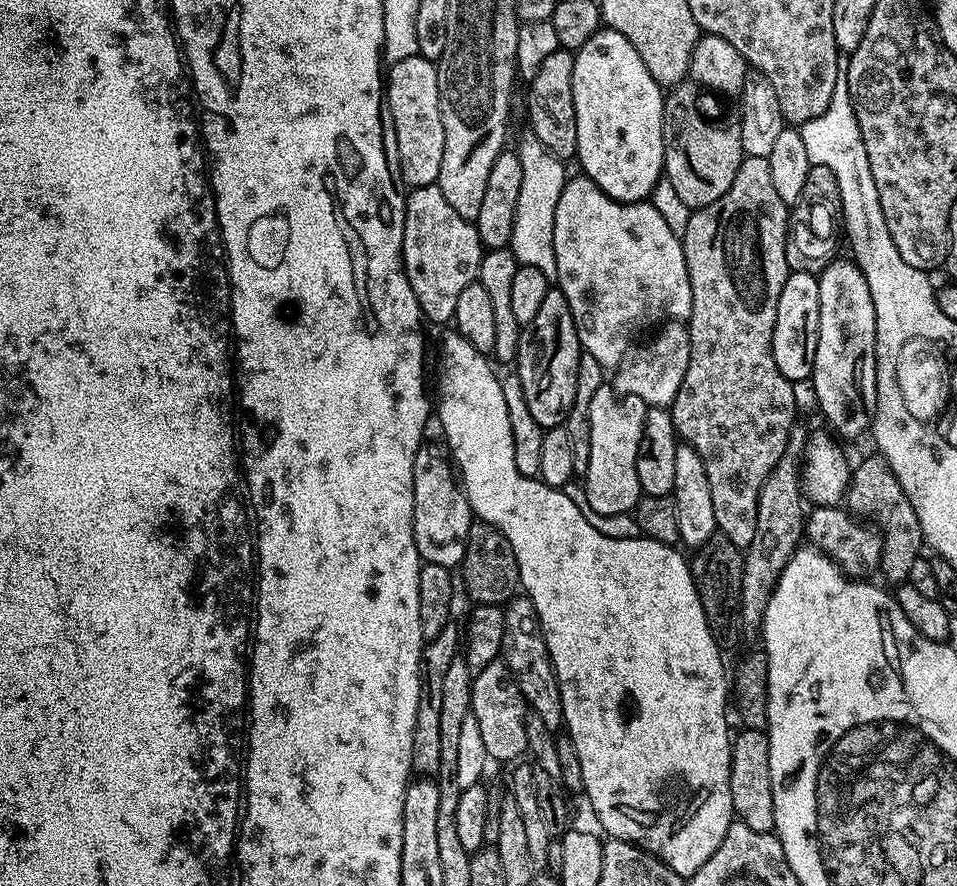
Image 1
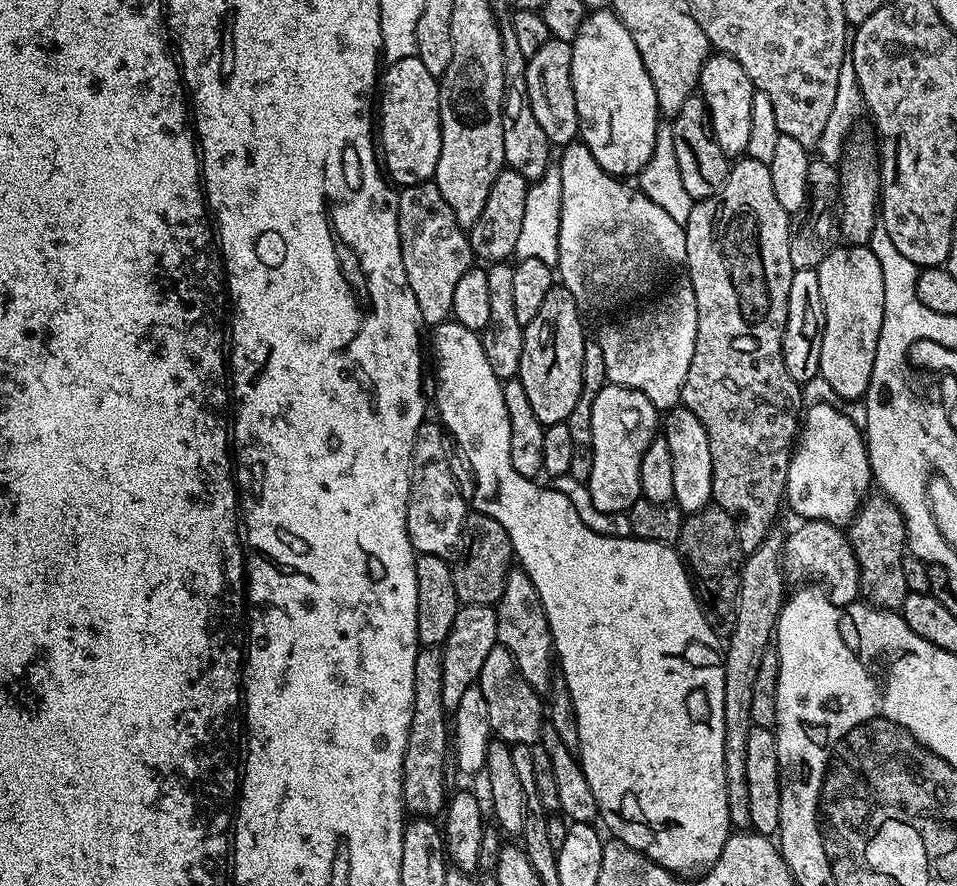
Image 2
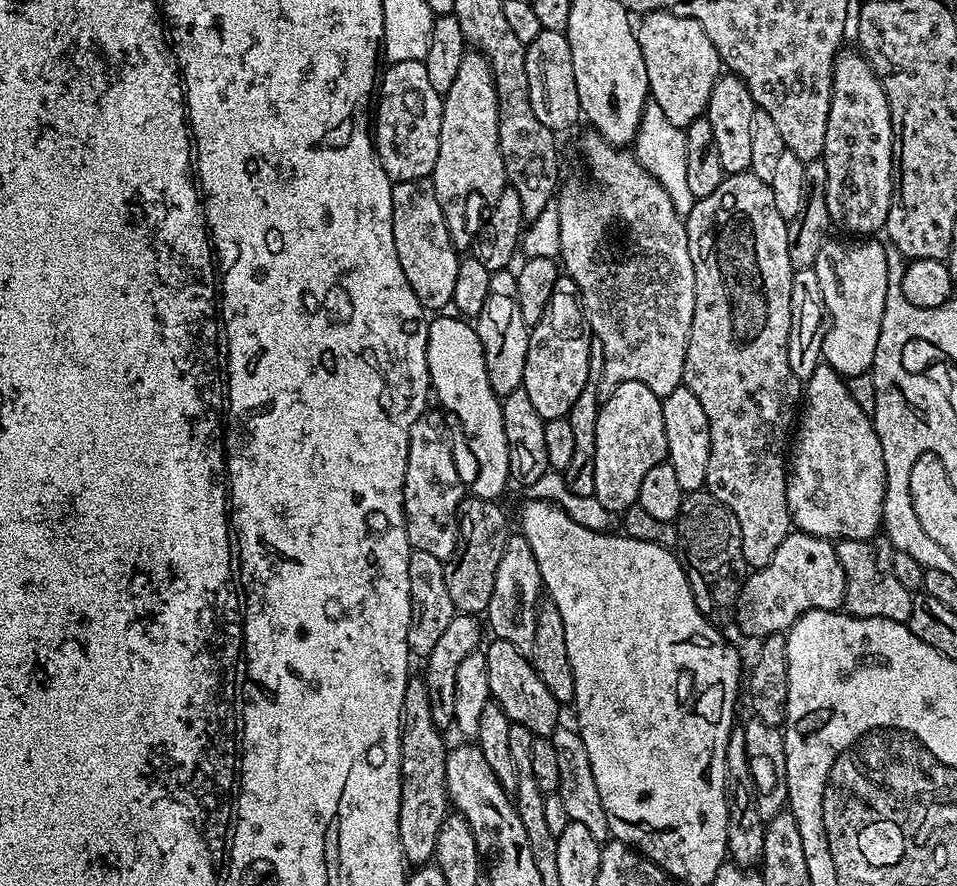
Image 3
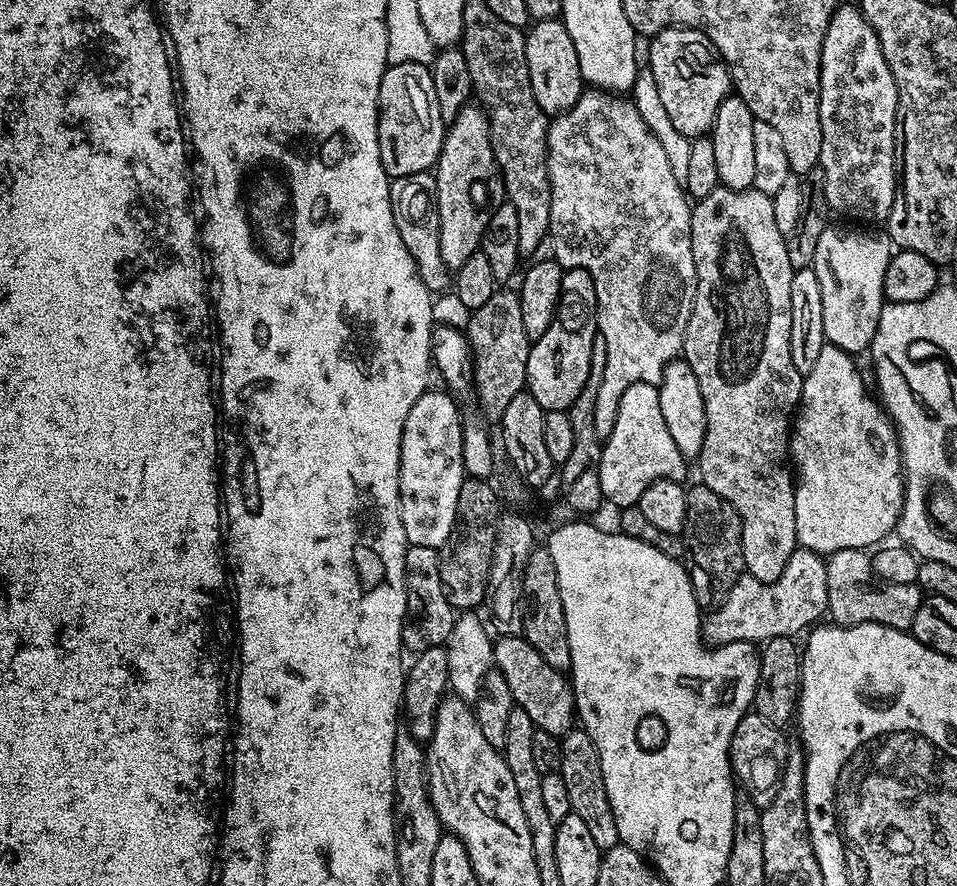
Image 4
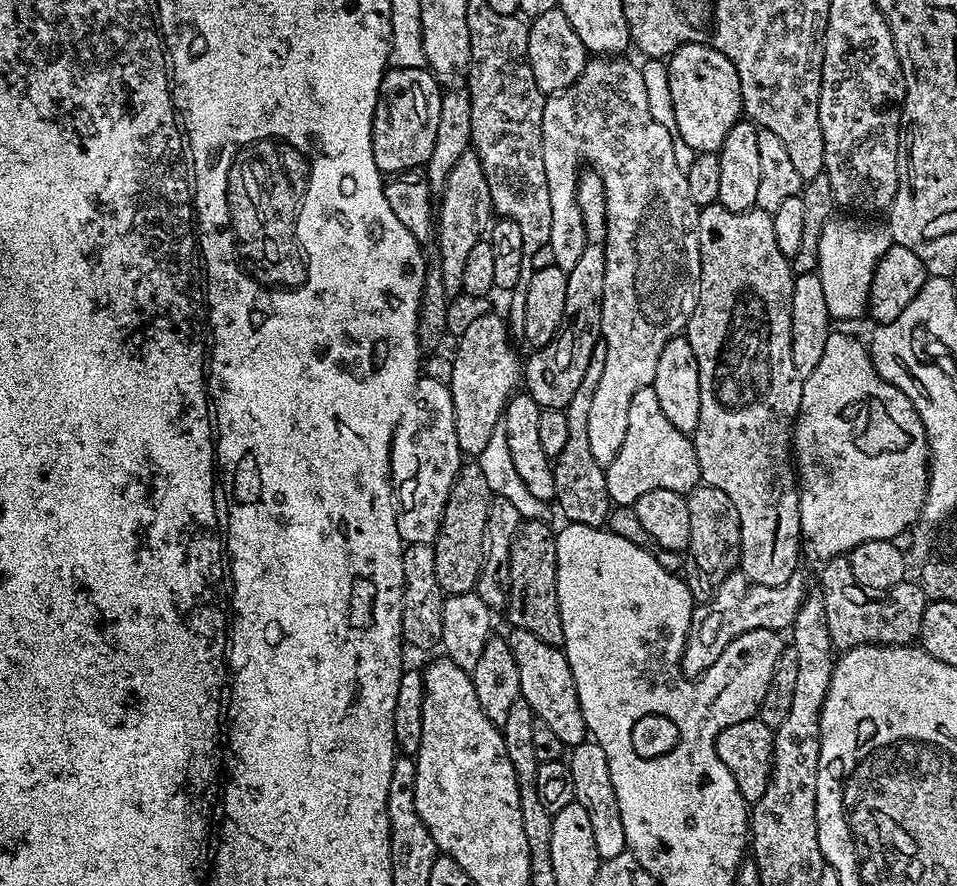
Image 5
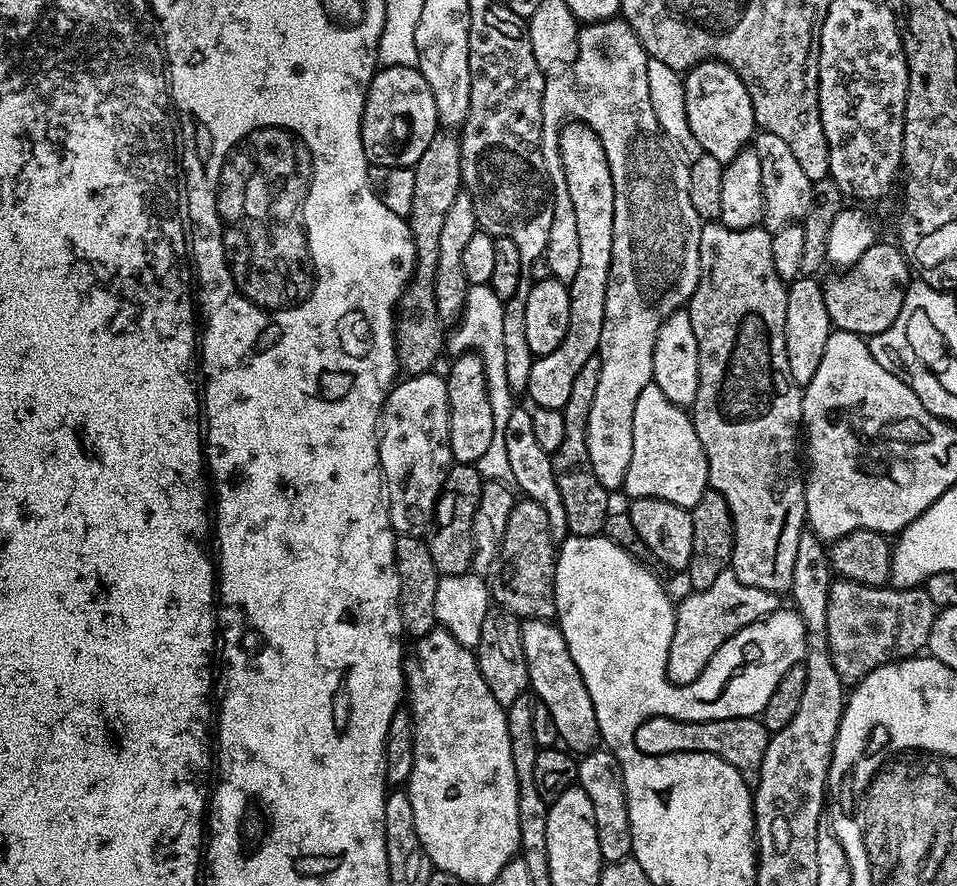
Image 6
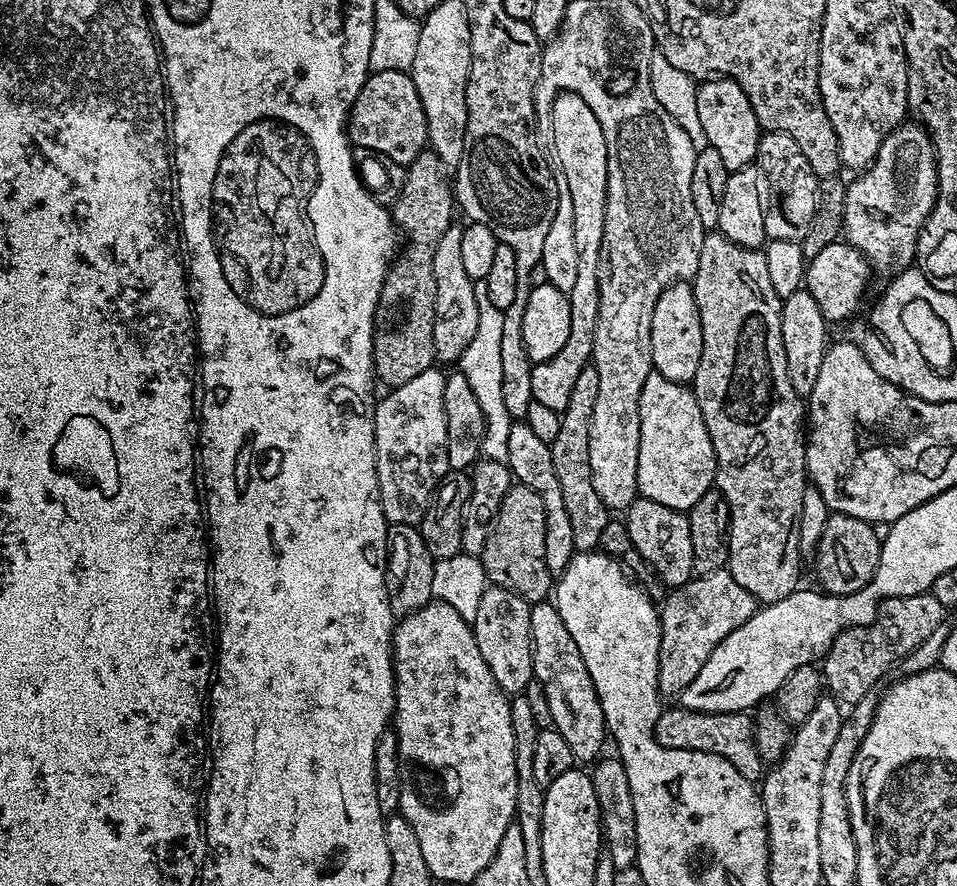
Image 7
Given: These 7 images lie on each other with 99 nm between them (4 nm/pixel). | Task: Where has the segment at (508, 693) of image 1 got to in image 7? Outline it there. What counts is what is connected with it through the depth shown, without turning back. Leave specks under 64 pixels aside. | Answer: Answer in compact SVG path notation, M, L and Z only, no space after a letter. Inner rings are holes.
M551 599L542 600L531 605L531 609L532 670L546 690L552 727L566 738L577 762L595 761L604 751L606 725L590 670L586 670L586 662L582 662L582 654L578 654L578 646L574 638L570 638L570 630L566 630L566 622L562 622L555 603Z

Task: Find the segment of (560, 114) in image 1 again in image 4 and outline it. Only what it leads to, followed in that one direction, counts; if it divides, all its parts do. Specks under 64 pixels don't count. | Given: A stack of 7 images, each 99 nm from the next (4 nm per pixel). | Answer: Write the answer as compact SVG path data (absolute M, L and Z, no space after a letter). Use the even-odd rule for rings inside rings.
M563 19L538 20L527 29L526 66L530 70L530 86L538 106L555 118L566 108L572 108L574 102L586 91L582 70L578 66L578 50L574 50L574 41L566 31Z

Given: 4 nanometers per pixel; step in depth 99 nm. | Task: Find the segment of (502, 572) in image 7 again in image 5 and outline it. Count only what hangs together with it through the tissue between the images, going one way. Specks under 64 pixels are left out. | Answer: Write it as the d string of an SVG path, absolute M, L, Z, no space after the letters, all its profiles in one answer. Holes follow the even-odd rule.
M524 520L510 546L506 605L509 625L512 628L530 630L530 634L538 634L538 638L542 638L542 642L547 644L563 645L564 627L560 617L557 582L558 550L553 525L542 521Z

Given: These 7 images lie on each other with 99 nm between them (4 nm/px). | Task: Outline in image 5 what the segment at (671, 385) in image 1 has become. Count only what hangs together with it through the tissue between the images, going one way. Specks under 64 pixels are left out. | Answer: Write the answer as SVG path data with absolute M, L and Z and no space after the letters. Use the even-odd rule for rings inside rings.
M592 58L582 70L579 78L566 89L549 95L544 101L542 110L542 162L545 167L546 182L550 197L550 238L548 245L554 250L554 264L563 272L569 272L577 265L578 257L587 244L585 228L582 226L582 212L578 208L577 178L584 165L591 166L602 178L606 190L606 218L608 219L608 233L604 239L604 257L606 258L606 282L602 290L602 322L600 334L606 342L606 370L602 370L602 382L598 382L598 391L594 393L594 402L590 406L590 451L594 454L594 462L606 466L618 458L618 450L622 450L622 441L626 438L626 421L630 415L630 398L638 394L638 390L649 387L654 382L654 370L658 370L658 358L662 358L662 349L666 342L670 342L681 335L688 327L688 319L696 305L696 290L700 286L700 251L696 227L700 213L694 202L690 202L690 189L686 187L685 169L678 166L674 159L673 133L666 130L666 126L658 126L650 114L650 102L646 102L646 82L642 82L642 74L637 65L632 65L624 58ZM636 168L640 172L652 172L652 180L636 180Z

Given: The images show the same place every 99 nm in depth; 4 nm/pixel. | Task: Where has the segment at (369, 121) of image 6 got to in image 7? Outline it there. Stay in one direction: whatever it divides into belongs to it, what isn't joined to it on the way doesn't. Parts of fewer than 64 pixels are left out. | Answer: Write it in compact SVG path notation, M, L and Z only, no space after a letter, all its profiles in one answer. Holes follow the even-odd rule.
M394 70L373 71L352 103L350 124L351 127L364 127L368 131L364 136L364 144L373 153L387 154L392 158L411 157L414 152L412 136L420 141L426 136L422 102L411 75Z

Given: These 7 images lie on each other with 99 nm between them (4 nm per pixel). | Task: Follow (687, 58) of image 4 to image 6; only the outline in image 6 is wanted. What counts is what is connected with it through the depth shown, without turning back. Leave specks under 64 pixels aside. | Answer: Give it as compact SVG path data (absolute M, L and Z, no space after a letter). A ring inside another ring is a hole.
M705 60L703 64L695 64L683 77L684 98L686 100L686 122L690 122L690 130L702 146L704 155L718 158L724 165L736 157L740 151L755 137L758 129L754 118L754 106L750 102L750 94L746 86L738 78L738 74L718 60Z

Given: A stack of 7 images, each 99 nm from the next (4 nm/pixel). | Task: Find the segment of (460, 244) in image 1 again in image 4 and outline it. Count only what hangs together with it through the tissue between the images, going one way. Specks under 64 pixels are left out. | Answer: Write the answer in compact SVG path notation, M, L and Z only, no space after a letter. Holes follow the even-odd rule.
M431 171L418 174L406 174L395 177L389 183L390 206L394 226L398 226L398 234L402 237L402 246L410 252L410 258L414 258L418 278L428 287L428 291L439 294L444 287L449 287L450 273L446 262L442 262L442 246L438 246L438 202L436 201L436 178Z

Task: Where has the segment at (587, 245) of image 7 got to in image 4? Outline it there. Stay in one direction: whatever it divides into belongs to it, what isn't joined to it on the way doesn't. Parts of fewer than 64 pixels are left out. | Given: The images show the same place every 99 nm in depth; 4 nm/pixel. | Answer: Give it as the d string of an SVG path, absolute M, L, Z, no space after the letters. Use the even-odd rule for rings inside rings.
M578 267L565 271L562 278L562 290L560 291L560 300L556 303L556 313L550 322L550 330L546 330L546 334L542 334L542 338L531 341L528 349L528 383L526 390L530 394L534 394L534 398L538 398L538 406L542 406L545 412L563 412L571 406L574 398L578 398L578 394L582 390L582 386L586 386L586 374L590 374L590 350L594 346L594 338L598 335L596 331L596 295L594 294L594 280L590 278L590 274L585 268Z

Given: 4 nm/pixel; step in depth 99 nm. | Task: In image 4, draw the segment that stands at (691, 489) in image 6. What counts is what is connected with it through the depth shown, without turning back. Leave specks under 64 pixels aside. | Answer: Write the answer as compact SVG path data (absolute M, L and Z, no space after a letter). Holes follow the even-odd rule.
M634 382L634 386L622 394L622 402L618 402L614 430L602 440L598 478L602 482L605 501L609 505L612 503L616 510L639 505L646 486L659 480L683 481L688 468L689 461L678 450L662 418L659 391L653 390L646 382Z

